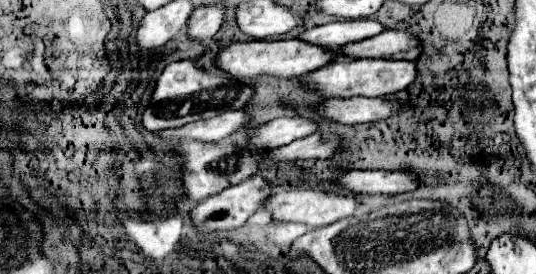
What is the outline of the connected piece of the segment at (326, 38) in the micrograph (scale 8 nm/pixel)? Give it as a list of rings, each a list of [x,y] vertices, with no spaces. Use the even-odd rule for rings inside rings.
[[[356,19],[356,21],[332,21],[326,25],[318,25],[298,35],[300,41],[320,45],[320,47],[340,47],[352,41],[360,41],[364,37],[372,37],[376,33],[386,31],[378,21],[372,19]]]

